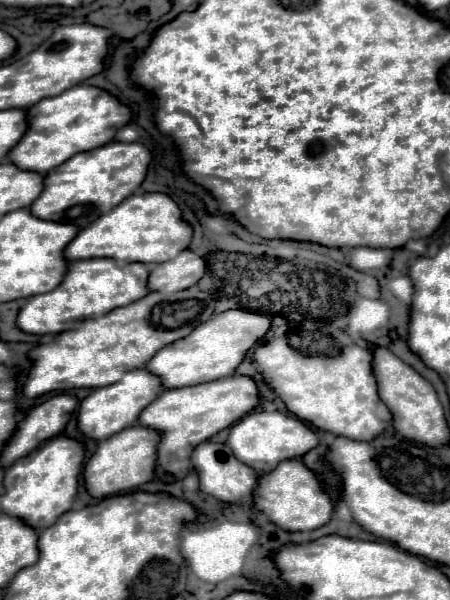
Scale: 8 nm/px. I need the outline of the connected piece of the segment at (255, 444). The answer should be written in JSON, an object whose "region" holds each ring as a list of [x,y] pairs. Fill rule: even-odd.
{"region":[[[249,412],[241,420],[237,420],[227,436],[227,446],[233,450],[235,458],[257,472],[267,472],[267,468],[275,468],[279,460],[301,458],[305,452],[319,444],[313,430],[309,430],[301,420],[287,416],[283,412]]]}

